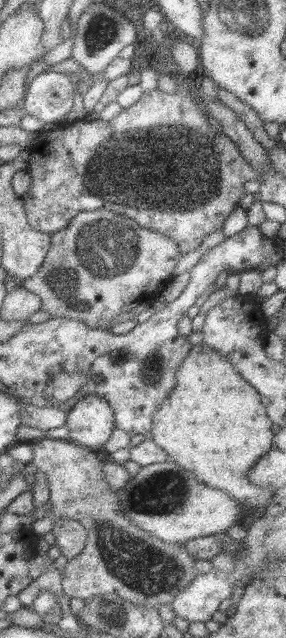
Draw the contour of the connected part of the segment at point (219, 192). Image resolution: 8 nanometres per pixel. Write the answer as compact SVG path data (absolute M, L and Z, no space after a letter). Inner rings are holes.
M182 80L177 83L178 88L173 93L164 92L158 87L143 92L135 104L123 109L113 119L76 119L71 123L61 123L54 130L41 133L36 146L30 147L32 156L28 170L33 178L32 187L22 198L29 223L34 230L58 232L70 226L77 214L110 208L112 212L138 218L140 226L148 230L155 230L173 238L178 243L182 256L186 256L202 246L204 236L222 228L220 222L224 222L224 218L244 196L244 182L254 180L259 183L260 176L243 159L243 155L230 138L214 132L208 126L204 116L205 108L193 87L184 84Z

